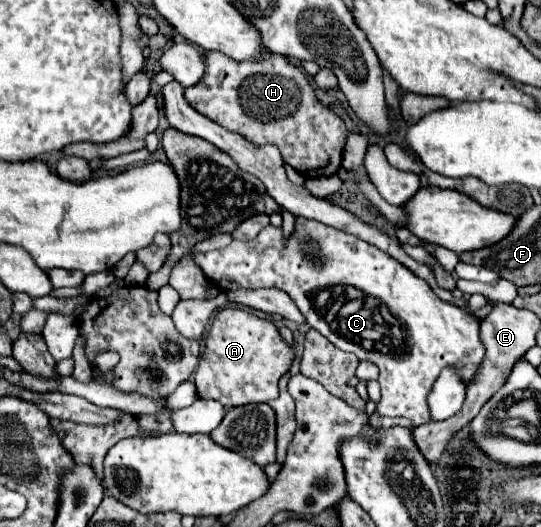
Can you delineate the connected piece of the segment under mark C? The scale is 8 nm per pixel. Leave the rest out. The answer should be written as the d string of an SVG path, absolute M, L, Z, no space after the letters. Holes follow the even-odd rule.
M296 218L292 234L286 238L282 226L276 228L268 224L252 240L232 240L226 248L196 252L192 254L196 266L202 268L204 276L220 292L232 292L236 288L280 288L284 290L306 316L306 322L326 336L336 348L356 354L360 360L370 360L380 368L378 384L382 390L382 400L376 410L382 416L406 416L420 426L430 422L428 414L428 394L444 366L460 366L460 374L470 382L482 362L484 344L478 336L478 320L456 310L452 304L442 302L432 294L432 288L412 274L404 264L386 254L384 250L354 238L332 226L310 218ZM306 242L318 248L318 254L308 258Z

